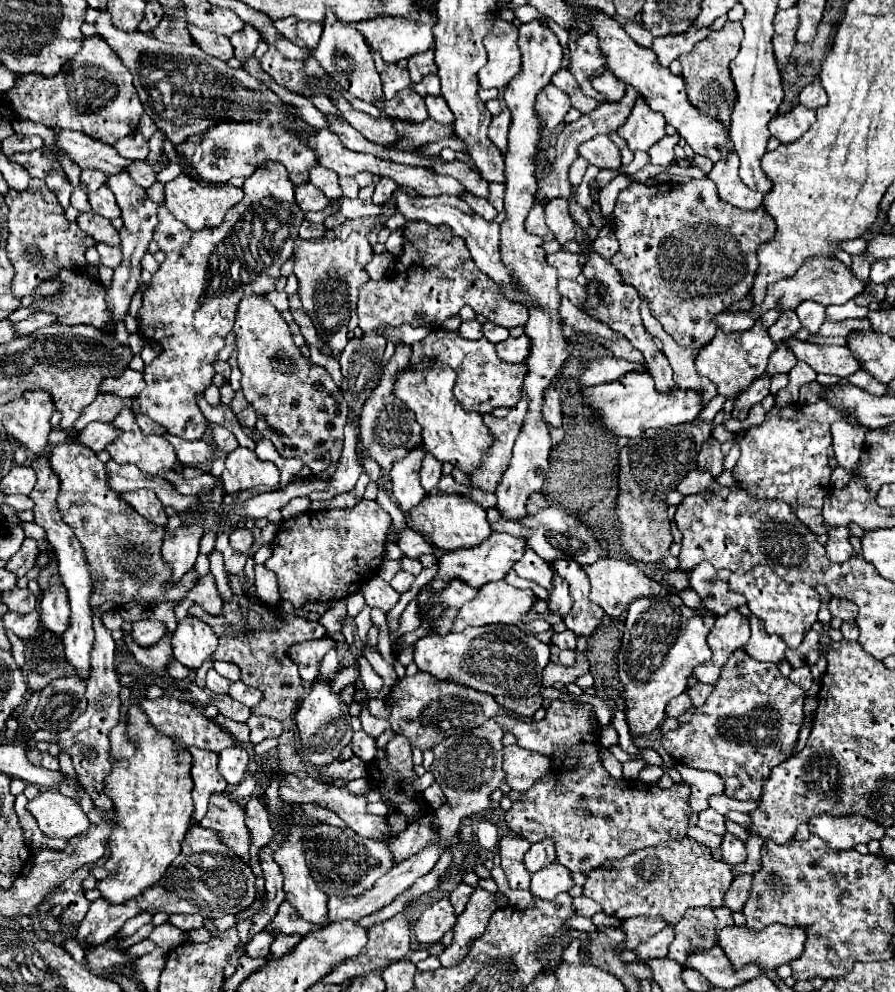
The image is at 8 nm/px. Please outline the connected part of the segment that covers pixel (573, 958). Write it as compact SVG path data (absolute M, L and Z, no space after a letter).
M574 939L570 944L569 947L565 948L563 952L563 960L568 963L580 963L579 957L579 949L580 949L580 940Z

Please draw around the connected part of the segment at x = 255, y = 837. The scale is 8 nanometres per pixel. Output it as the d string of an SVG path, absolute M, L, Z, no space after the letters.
M251 797L245 805L245 821L251 833L251 869L257 877L263 875L259 865L259 849L273 839L273 829L269 825L269 813L257 797Z

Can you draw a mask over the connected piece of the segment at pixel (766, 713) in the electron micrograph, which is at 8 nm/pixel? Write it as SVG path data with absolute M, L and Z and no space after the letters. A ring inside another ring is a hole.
M737 649L725 663L713 693L705 705L697 707L689 723L681 723L675 731L665 733L663 749L675 763L695 769L715 771L725 779L725 793L737 801L757 801L771 769L793 755L799 729L803 723L805 691L781 675L777 665L767 665L747 657L747 651Z

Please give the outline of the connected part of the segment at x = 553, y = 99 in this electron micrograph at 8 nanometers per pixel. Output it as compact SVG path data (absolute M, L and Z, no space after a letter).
M547 85L537 95L537 117L541 123L541 151L549 149L551 137L559 125L563 125L565 113L571 109L567 93L557 89L555 85Z

